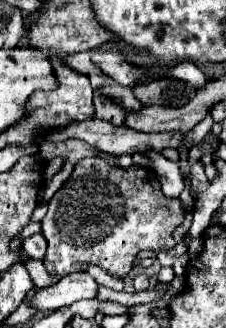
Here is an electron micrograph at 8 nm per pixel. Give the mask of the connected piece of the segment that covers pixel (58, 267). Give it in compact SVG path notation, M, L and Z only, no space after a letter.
M83 159L51 197L49 211L41 221L47 239L43 263L47 271L55 271L57 275L83 271L83 267L93 263L123 279L131 271L131 263L139 251L173 249L175 241L171 233L183 219L185 209L179 197L139 199L139 171L125 171L119 179L117 167L99 159Z

